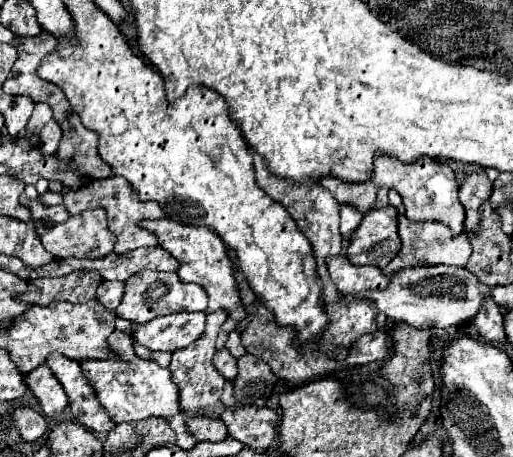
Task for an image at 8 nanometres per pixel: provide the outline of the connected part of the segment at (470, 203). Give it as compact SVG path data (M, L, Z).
M485 171L467 175L465 183L459 189L459 201L467 211L465 219L465 231L473 231L479 221L479 205L489 199L493 189L493 183Z

